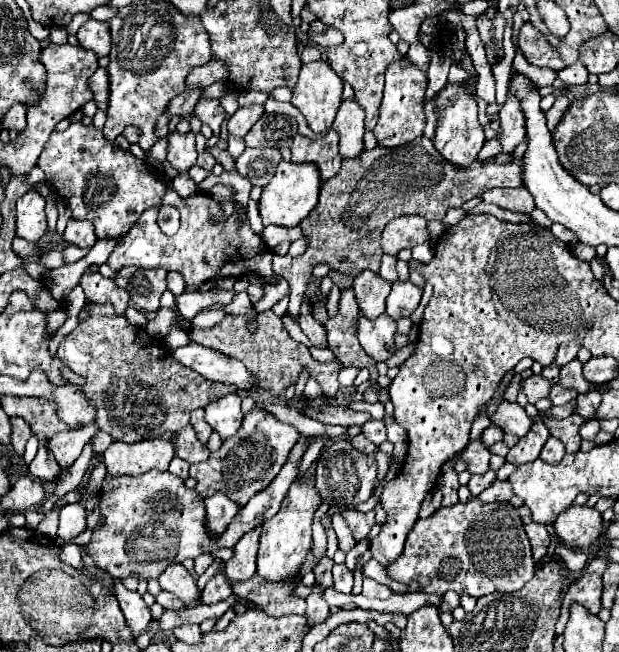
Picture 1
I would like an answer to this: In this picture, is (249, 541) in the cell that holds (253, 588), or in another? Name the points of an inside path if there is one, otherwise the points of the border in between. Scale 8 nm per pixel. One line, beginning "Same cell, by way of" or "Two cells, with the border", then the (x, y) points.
Two cells, with the border (231, 581), (246, 581), (247, 579), (250, 579), (254, 574), (256, 574)

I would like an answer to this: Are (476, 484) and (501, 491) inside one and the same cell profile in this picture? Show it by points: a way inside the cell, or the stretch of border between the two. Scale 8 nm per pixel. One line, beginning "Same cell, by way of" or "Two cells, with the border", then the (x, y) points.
Two cells, with the border (478, 497), (479, 493), (481, 493), (483, 489), (486, 489), (496, 478)

